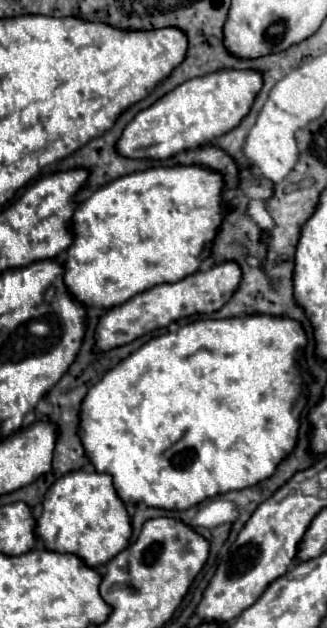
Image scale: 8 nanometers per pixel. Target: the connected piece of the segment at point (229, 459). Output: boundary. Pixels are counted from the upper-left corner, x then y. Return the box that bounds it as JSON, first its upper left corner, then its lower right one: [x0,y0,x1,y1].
[81,316,307,510]

